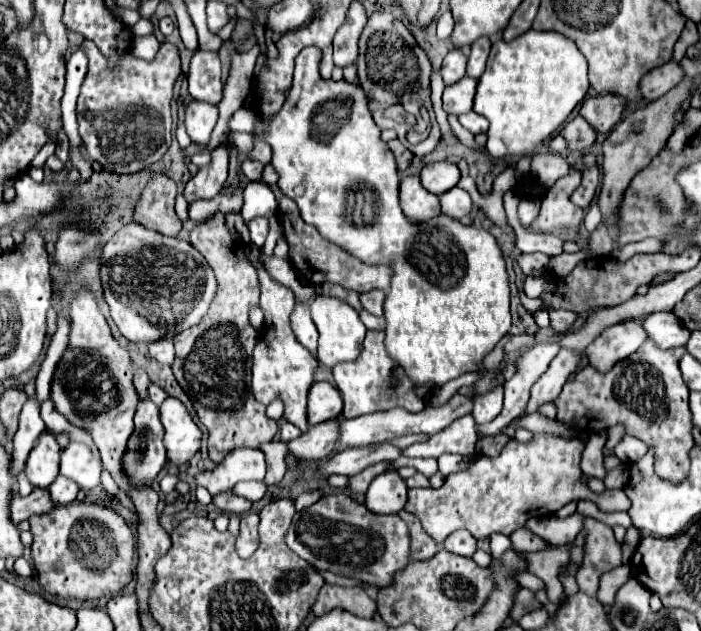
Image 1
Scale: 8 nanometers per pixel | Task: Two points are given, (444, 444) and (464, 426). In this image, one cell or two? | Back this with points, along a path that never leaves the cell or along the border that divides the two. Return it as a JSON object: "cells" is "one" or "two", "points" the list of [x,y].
{"cells":"one","points":[[454,435]]}

